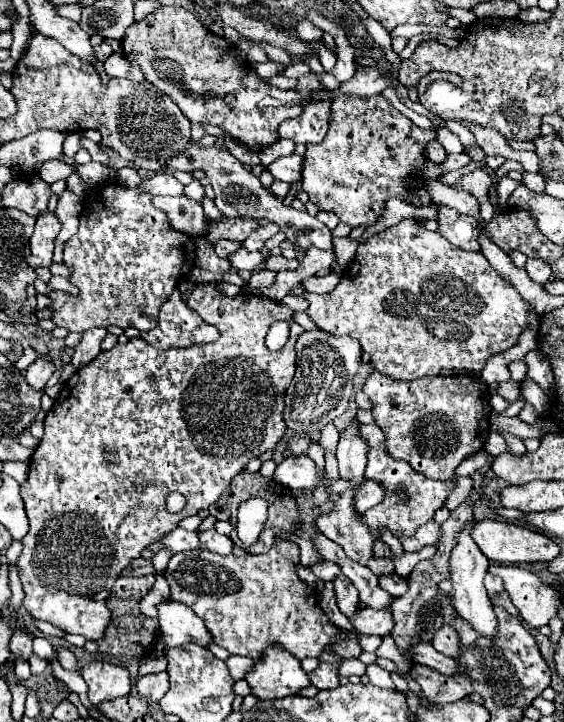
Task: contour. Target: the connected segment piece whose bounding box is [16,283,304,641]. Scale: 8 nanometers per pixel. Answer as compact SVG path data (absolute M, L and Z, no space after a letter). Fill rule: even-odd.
M208 283L208 285L196 285L194 291L188 295L186 304L190 305L190 309L194 309L198 315L202 315L202 319L212 319L212 325L216 325L220 329L220 339L214 343L202 343L190 349L156 349L148 345L141 337L130 339L126 345L116 345L108 351L100 351L98 357L94 357L94 361L90 361L88 365L84 365L82 369L78 369L62 387L60 397L56 399L54 407L48 411L46 421L44 421L44 437L40 441L40 445L34 449L32 453L32 461L30 461L30 473L26 483L20 487L24 505L26 505L26 515L30 519L30 531L26 533L26 537L22 539L22 555L18 557L18 575L24 587L24 607L26 611L40 621L48 621L56 627L60 627L66 633L78 633L84 635L86 639L102 639L104 629L110 621L110 611L106 607L106 599L110 595L110 589L114 585L114 581L120 577L122 569L126 569L130 565L132 559L140 557L140 551L146 549L150 543L160 541L162 535L166 535L168 531L172 531L174 527L178 527L178 521L188 517L188 515L196 515L200 509L208 509L212 503L216 503L222 495L222 491L230 485L230 481L234 479L234 475L238 475L240 471L246 469L248 461L254 457L260 457L264 451L274 449L276 443L282 439L284 431L286 431L286 423L284 423L284 395L288 385L292 383L294 377L294 343L298 339L298 335L304 331L298 323L290 325L290 337L286 341L286 345L280 351L270 351L264 343L266 333L270 329L270 325L274 321L284 321L292 317L292 309L280 305L278 301L272 301L268 297L224 297L218 293L216 283ZM170 493L180 493L186 499L186 505L180 513L170 513L166 509L166 499Z

